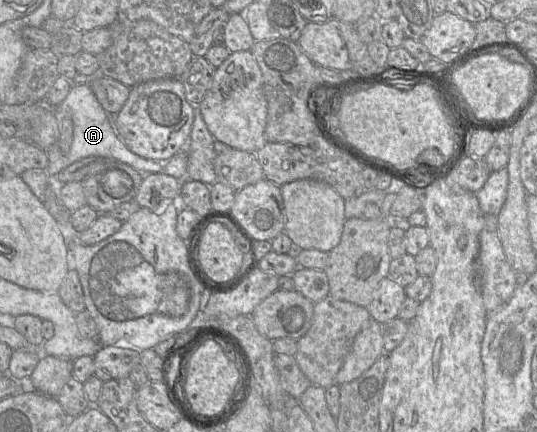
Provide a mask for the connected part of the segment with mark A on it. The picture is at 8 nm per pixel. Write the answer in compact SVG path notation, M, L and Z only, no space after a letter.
M89 84L72 86L68 95L63 100L63 102L59 106L54 107L52 109L55 115L57 116L58 120L59 120L59 117L61 116L66 116L66 117L71 118L73 122L73 139L72 139L70 150L66 154L60 151L57 143L49 147L47 150L44 150L48 158L48 167L46 168L46 172L50 177L56 177L56 175L59 172L67 168L69 165L75 163L76 161L79 161L83 158L90 157L90 156L98 156L98 157L113 159L121 163L124 163L142 174L164 173L180 180L187 179L186 173L187 173L187 164L188 164L188 154L186 151L186 147L185 149L181 149L179 152L177 152L168 161L145 159L134 154L125 146L125 144L117 135L117 132L114 128L113 120L111 119L110 114L108 114L103 109L101 104L98 102Z

